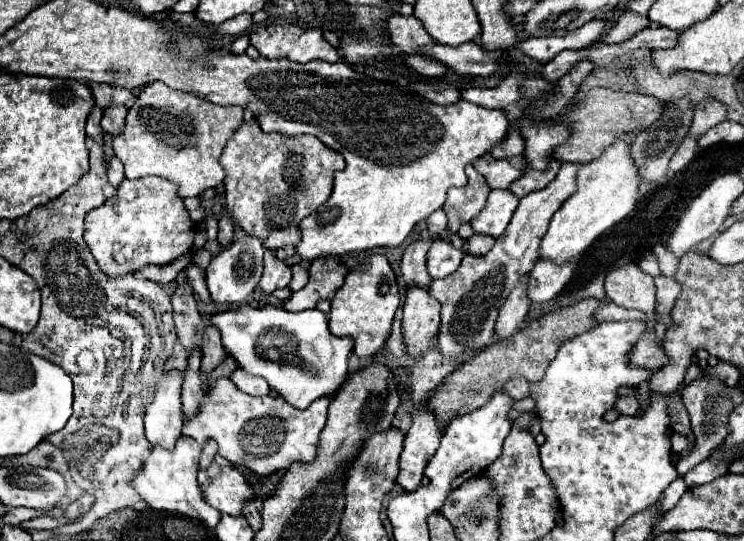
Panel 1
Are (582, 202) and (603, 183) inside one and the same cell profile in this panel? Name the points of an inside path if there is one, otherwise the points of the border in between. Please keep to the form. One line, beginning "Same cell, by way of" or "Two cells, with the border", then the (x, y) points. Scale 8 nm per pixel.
Same cell, by way of (591, 193)

